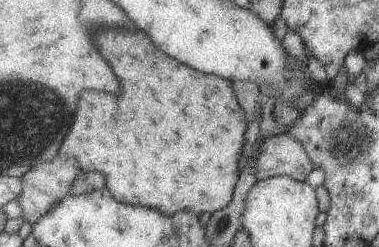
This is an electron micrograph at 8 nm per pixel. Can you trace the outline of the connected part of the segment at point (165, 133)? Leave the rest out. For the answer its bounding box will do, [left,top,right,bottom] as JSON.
[57,28,244,216]

